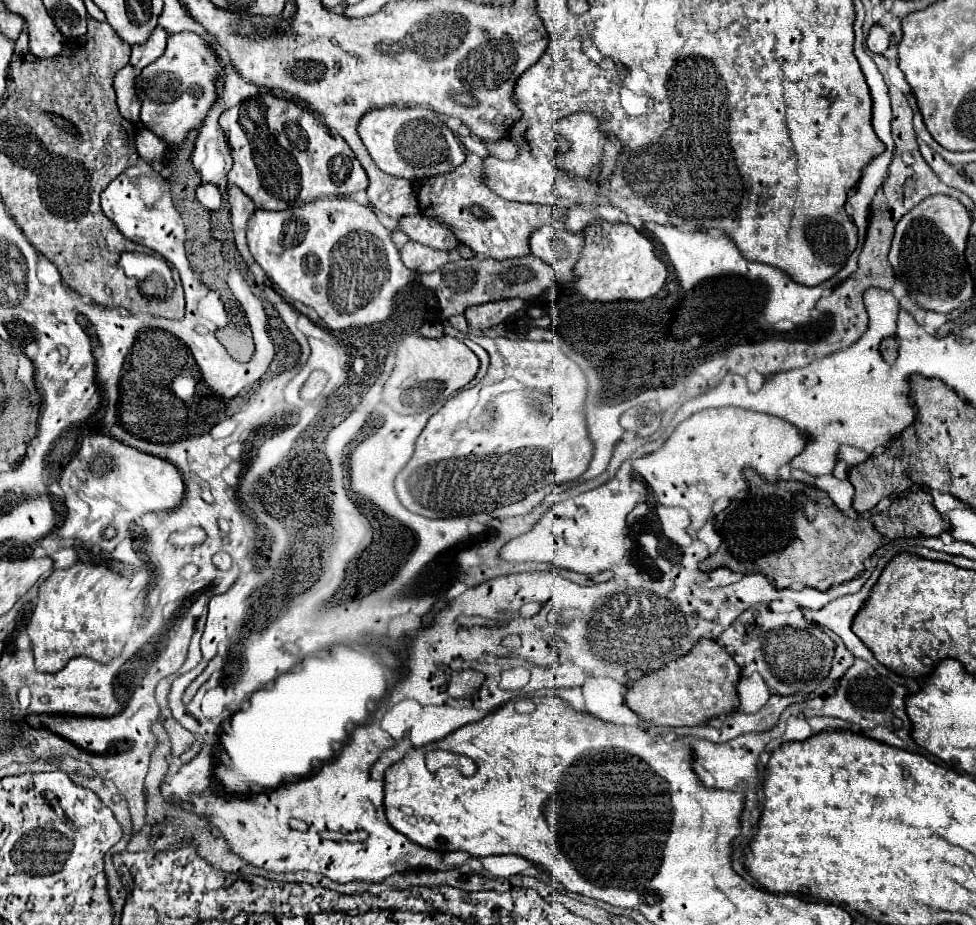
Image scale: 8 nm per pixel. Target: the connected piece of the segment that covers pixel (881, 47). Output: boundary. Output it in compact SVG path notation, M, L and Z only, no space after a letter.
M874 25L868 35L868 49L872 53L884 53L890 45L890 33L882 25Z

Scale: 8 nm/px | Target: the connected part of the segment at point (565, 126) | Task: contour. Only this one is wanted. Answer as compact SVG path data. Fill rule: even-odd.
M574 113L560 123L556 123L559 142L558 165L568 169L568 173L588 177L600 171L602 147L606 135L598 129L598 119L590 113Z

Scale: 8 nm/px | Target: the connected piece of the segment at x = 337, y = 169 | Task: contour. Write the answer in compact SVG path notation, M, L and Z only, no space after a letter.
M272 93L250 97L248 101L226 109L220 117L220 127L226 133L230 155L234 159L234 167L228 173L228 181L238 185L252 201L256 201L258 209L278 211L290 205L298 205L298 199L308 201L322 195L352 195L368 187L366 171L354 157L348 143L338 135L332 135L330 129L318 123L312 113L304 111L302 107L296 107L288 99L276 97Z

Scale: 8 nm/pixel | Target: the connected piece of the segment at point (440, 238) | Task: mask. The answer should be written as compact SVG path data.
M420 213L414 217L402 217L400 231L404 231L412 241L418 241L422 245L430 245L434 249L454 251L458 245L456 235L444 223L424 217Z

